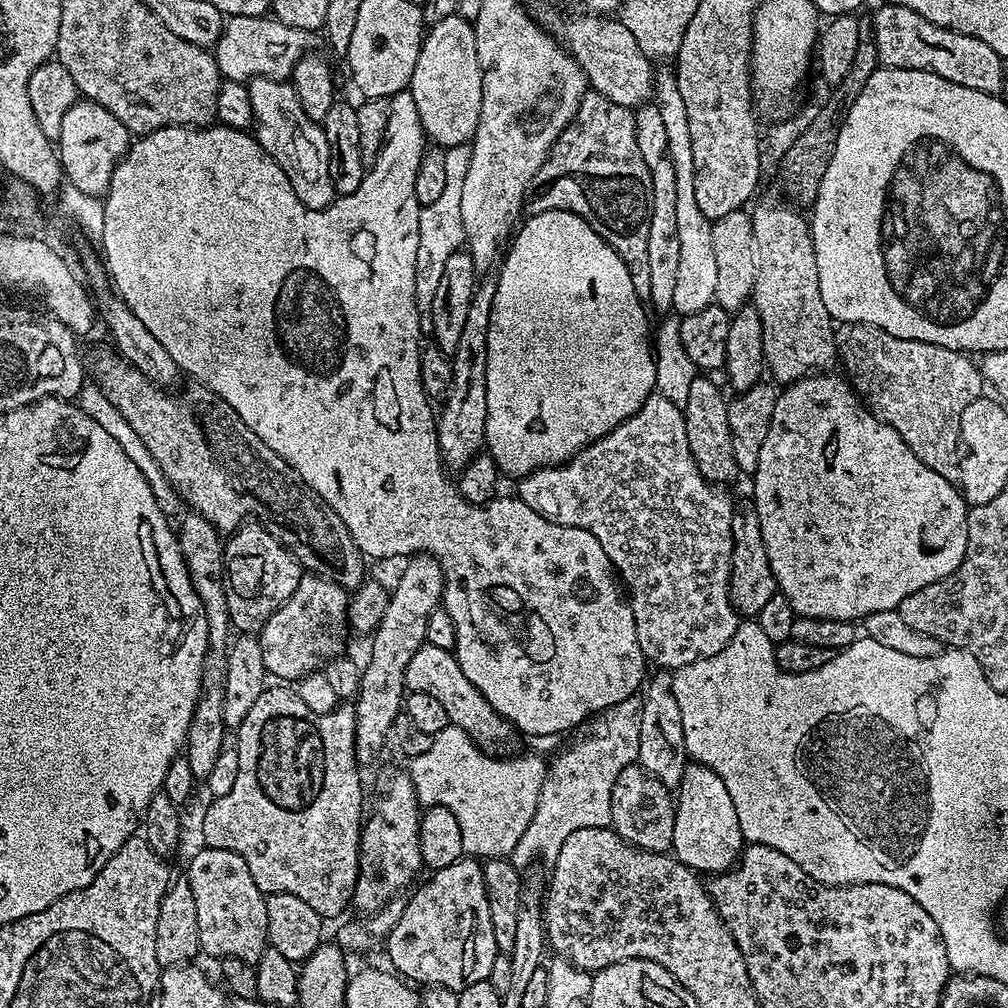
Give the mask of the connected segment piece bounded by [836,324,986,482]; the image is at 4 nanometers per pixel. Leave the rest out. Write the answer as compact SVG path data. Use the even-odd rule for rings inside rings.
M840 324L836 329L836 350L842 364L844 360L843 375L865 406L879 420L886 422L886 426L898 430L902 442L906 442L906 446L910 446L910 450L914 450L916 457L926 462L934 474L942 474L942 478L953 482L959 481L962 414L970 402L986 392L984 375L980 373L977 361L971 355L937 344L886 334L886 330L869 324Z

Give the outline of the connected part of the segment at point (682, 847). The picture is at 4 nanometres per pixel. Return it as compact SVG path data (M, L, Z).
M692 762L684 769L680 787L674 796L676 821L671 851L697 874L719 874L729 871L739 861L746 841L738 826L738 812L726 790L726 782L713 768Z

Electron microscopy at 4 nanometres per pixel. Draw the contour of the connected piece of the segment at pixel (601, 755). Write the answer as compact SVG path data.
M634 695L597 712L579 725L580 737L550 760L534 818L530 826L526 826L526 834L522 834L514 853L517 865L525 866L539 856L547 862L555 862L562 842L576 830L611 825L614 782L618 782L618 774L622 774L626 766L640 759L641 703L641 697Z

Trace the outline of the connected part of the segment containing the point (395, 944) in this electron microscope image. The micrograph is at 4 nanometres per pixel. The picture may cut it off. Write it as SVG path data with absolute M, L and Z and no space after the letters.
M465 858L454 866L435 869L429 876L413 896L407 897L402 918L386 939L388 956L401 977L424 979L425 985L460 993L474 982L487 980L498 955L484 870L479 859Z

